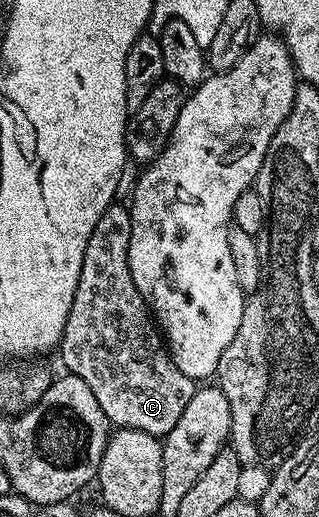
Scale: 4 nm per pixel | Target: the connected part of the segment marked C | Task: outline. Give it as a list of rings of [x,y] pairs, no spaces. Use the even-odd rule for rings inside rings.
[[[110,203],[106,207],[106,211],[102,211],[102,219],[98,219],[98,223],[94,223],[94,231],[90,231],[90,239],[86,243],[86,255],[82,255],[82,271],[78,275],[78,287],[74,291],[74,303],[70,303],[70,315],[66,315],[66,327],[62,331],[58,354],[60,353],[61,359],[64,360],[65,366],[63,368],[69,373],[78,375],[78,379],[85,381],[90,386],[90,391],[94,391],[98,404],[102,406],[102,411],[106,411],[106,419],[109,423],[121,429],[146,431],[157,439],[163,439],[168,436],[168,432],[174,427],[174,423],[178,423],[182,411],[186,411],[186,403],[190,403],[190,399],[196,394],[198,385],[193,378],[182,375],[182,371],[178,371],[178,367],[172,361],[172,354],[168,352],[167,348],[162,347],[162,334],[149,310],[148,304],[142,299],[140,286],[134,283],[134,279],[130,275],[129,251],[129,206],[124,203]]]

